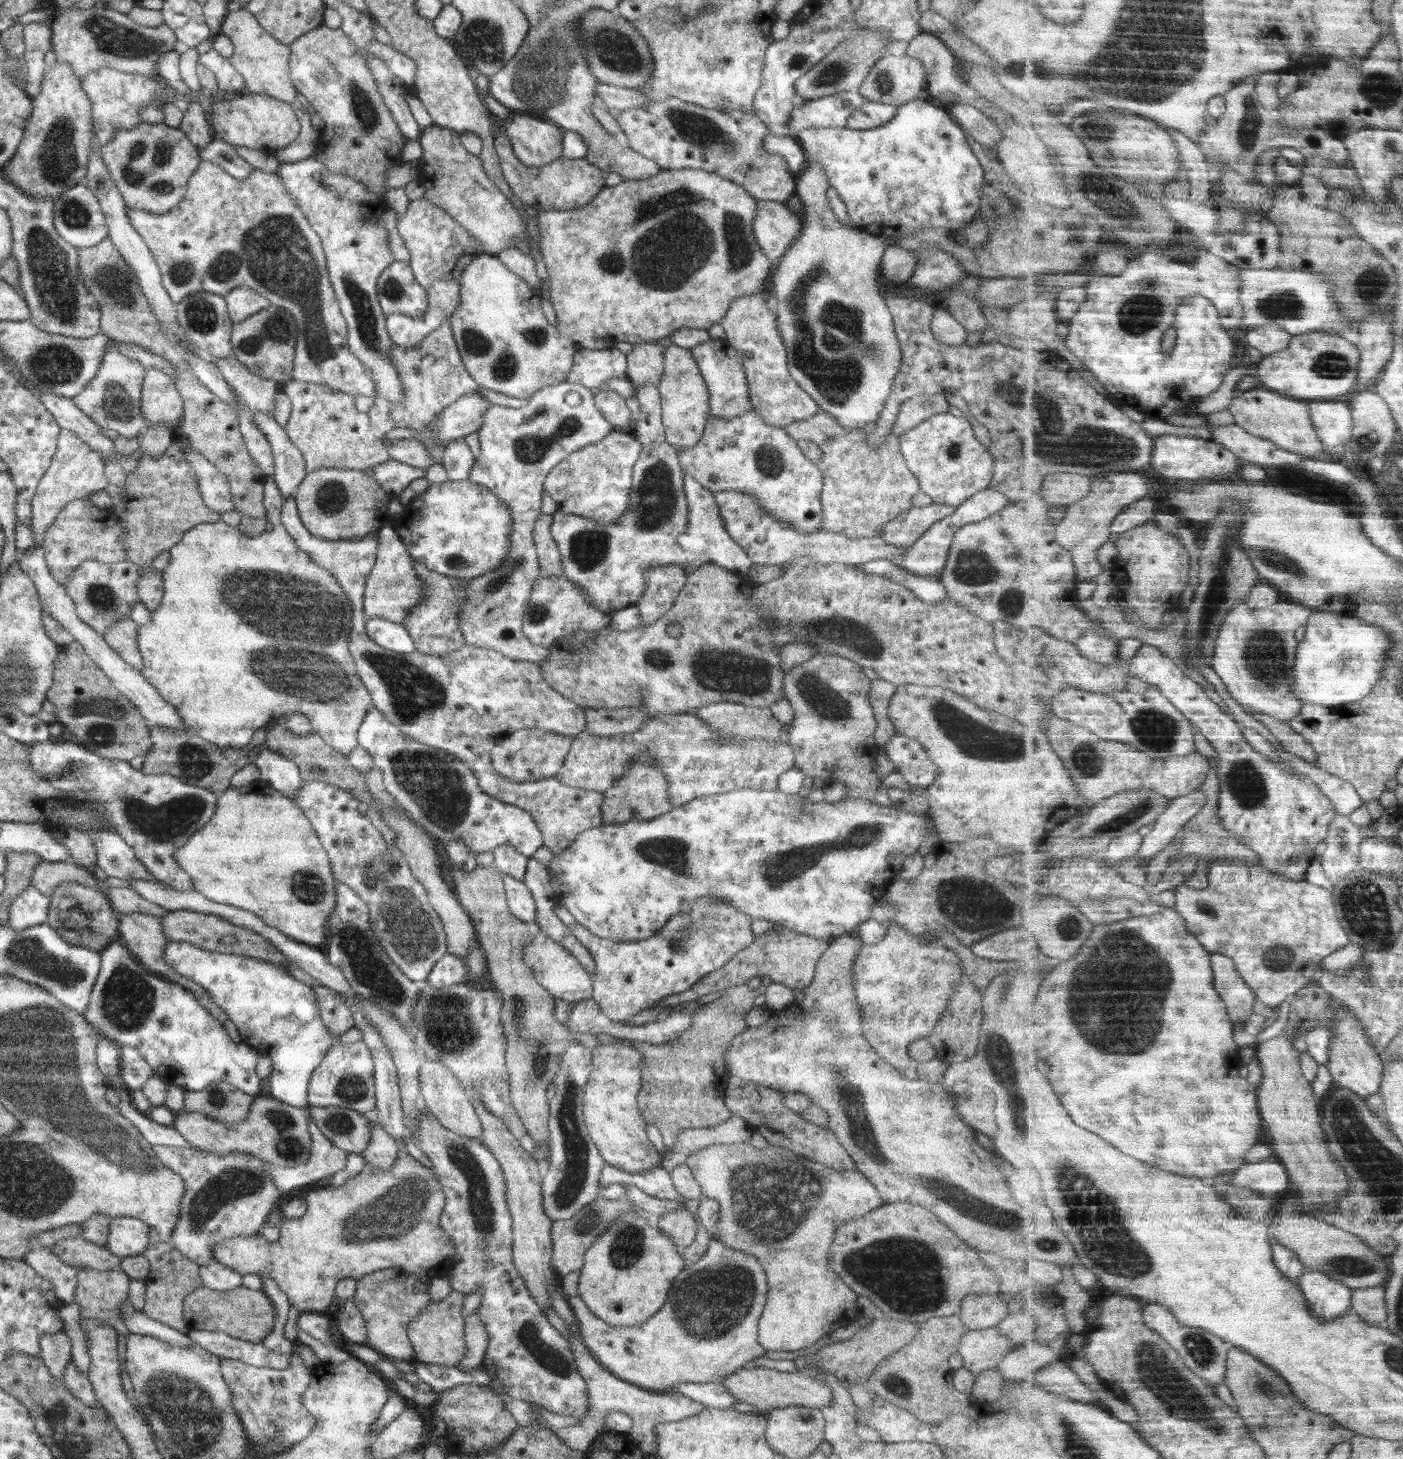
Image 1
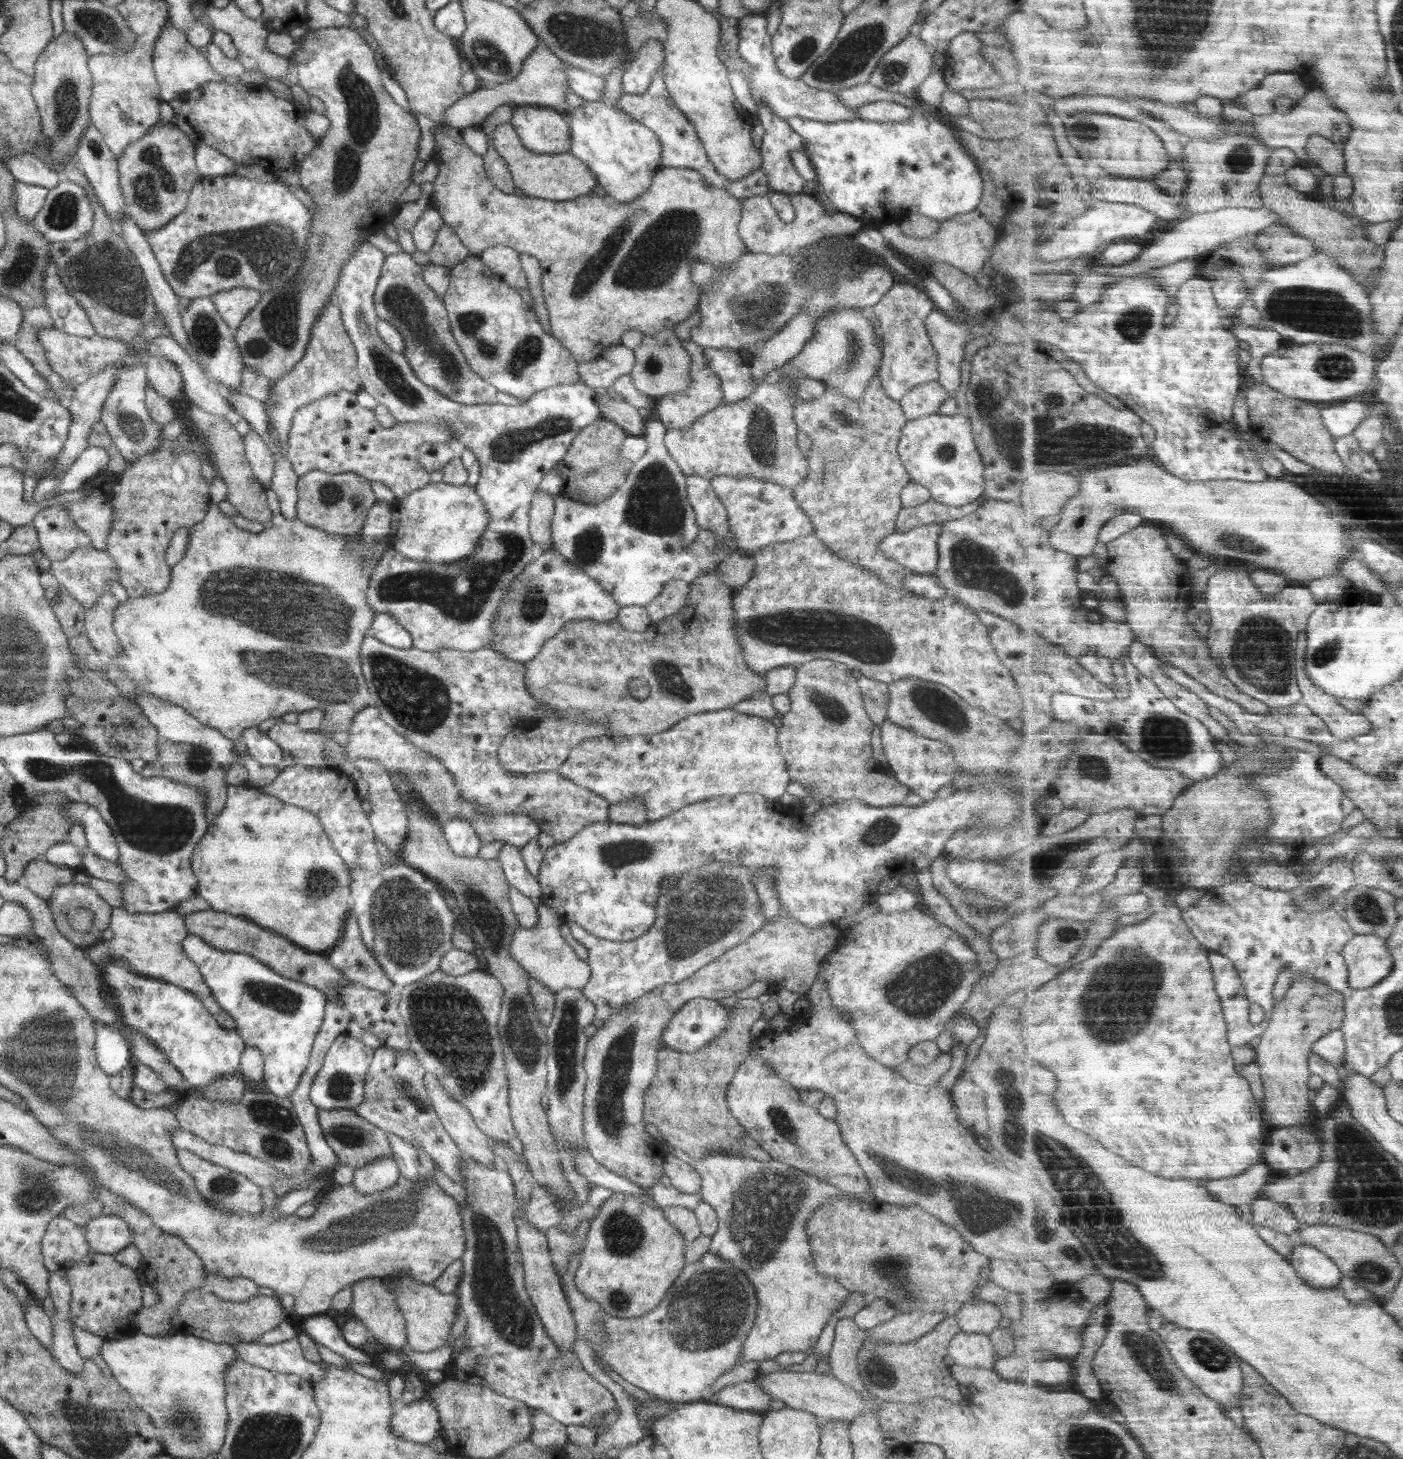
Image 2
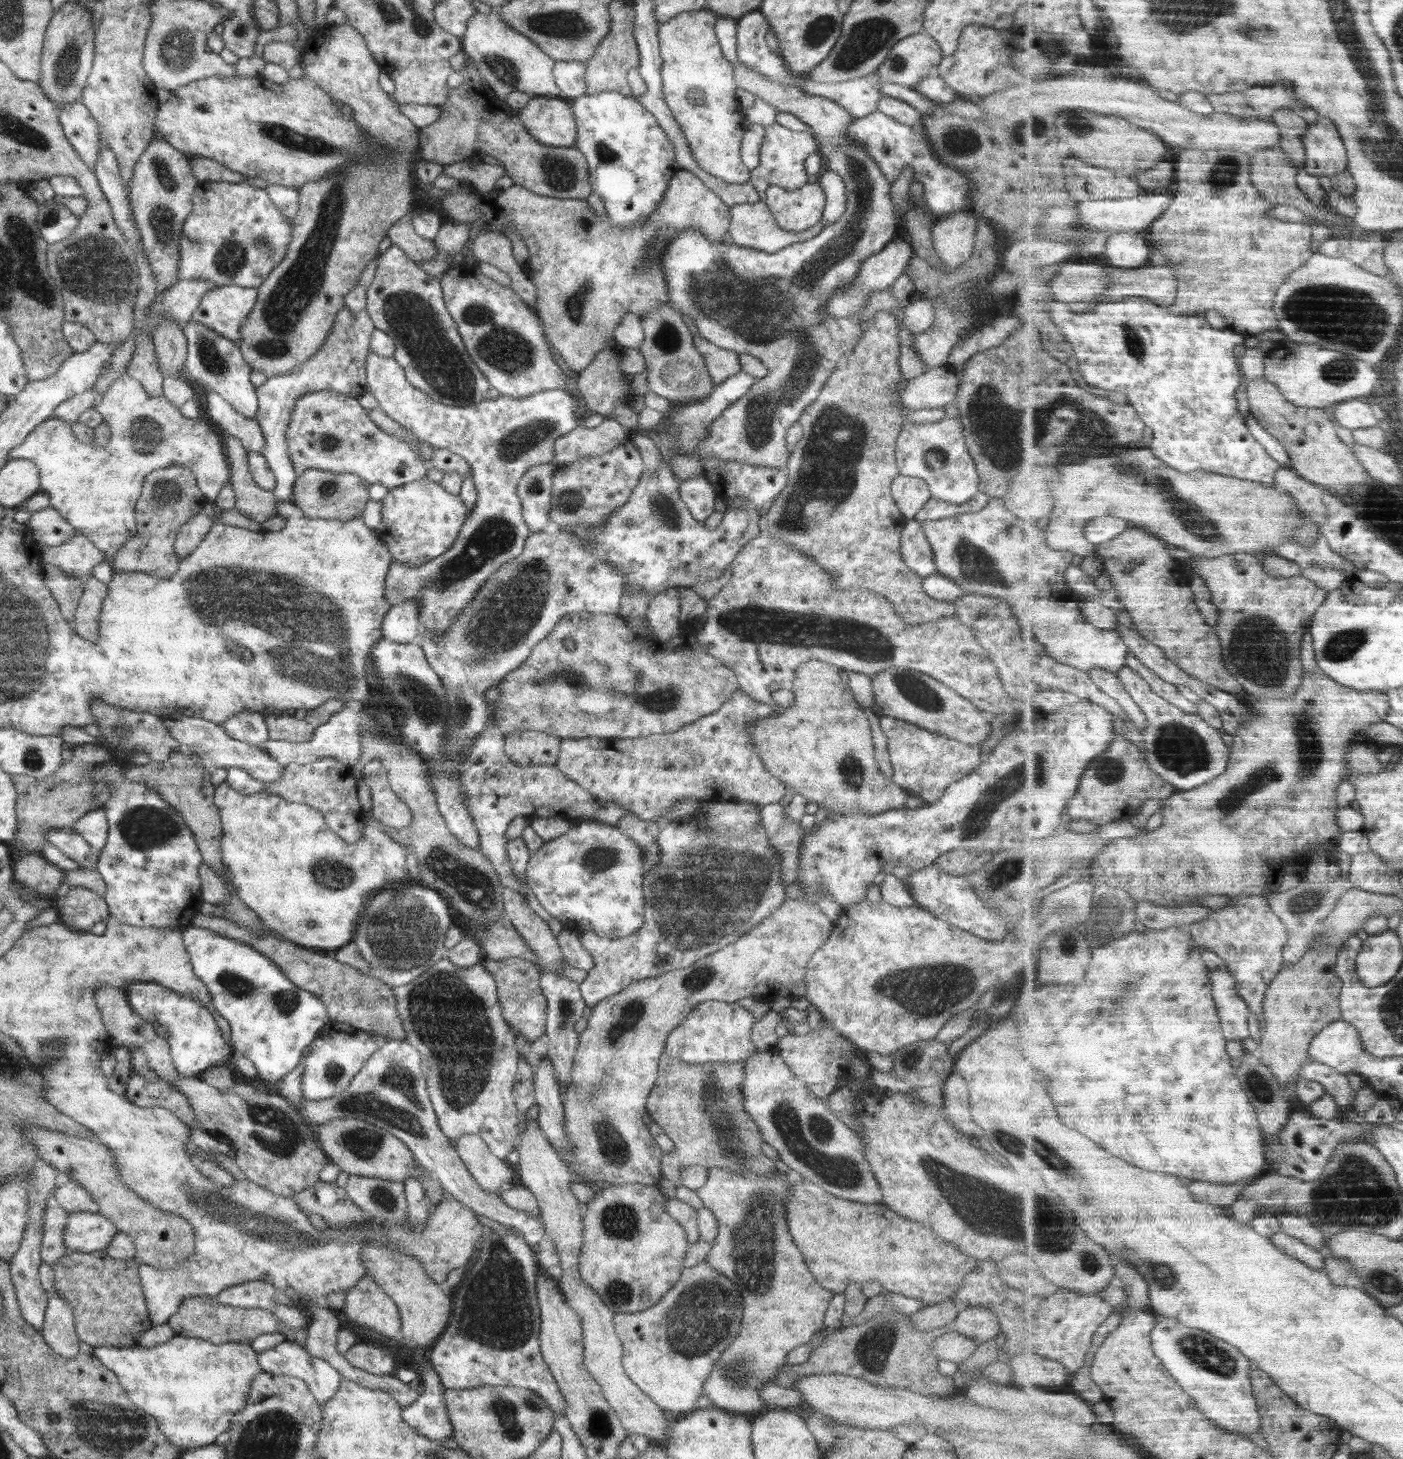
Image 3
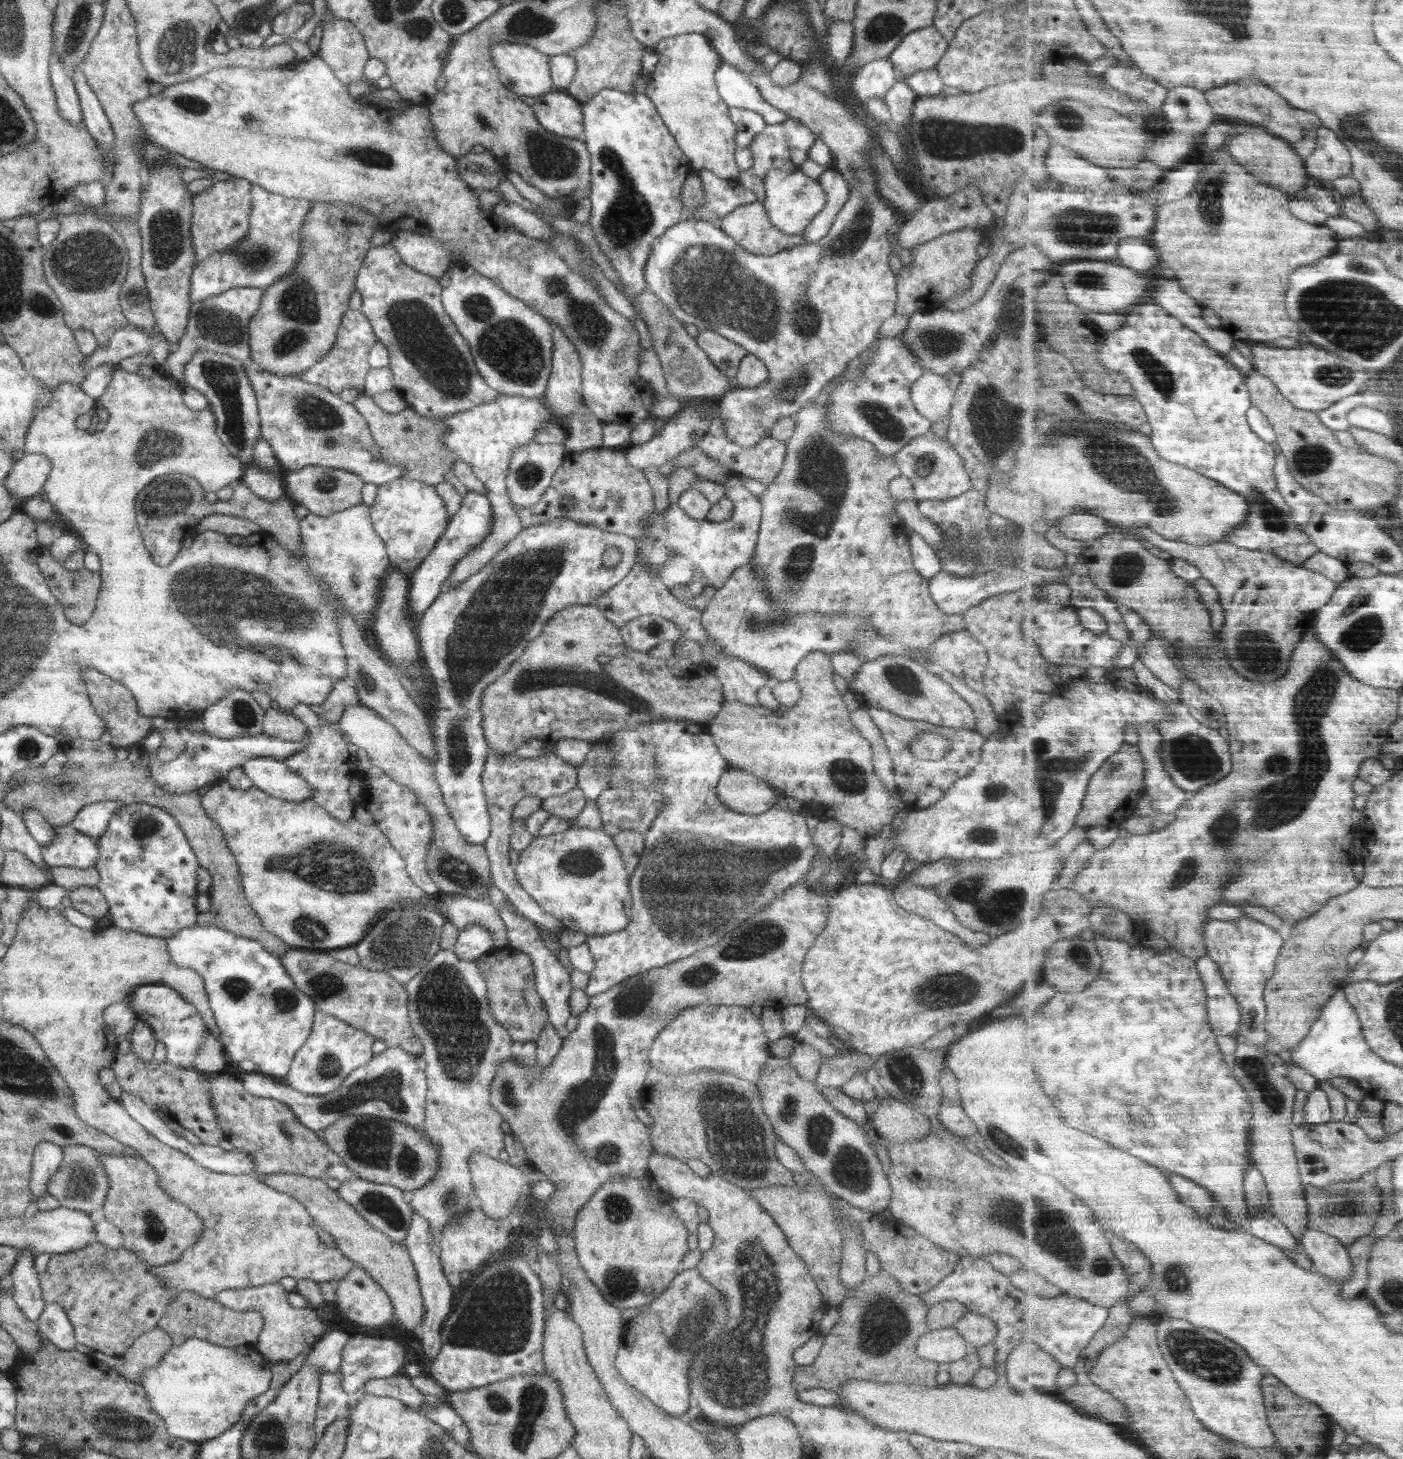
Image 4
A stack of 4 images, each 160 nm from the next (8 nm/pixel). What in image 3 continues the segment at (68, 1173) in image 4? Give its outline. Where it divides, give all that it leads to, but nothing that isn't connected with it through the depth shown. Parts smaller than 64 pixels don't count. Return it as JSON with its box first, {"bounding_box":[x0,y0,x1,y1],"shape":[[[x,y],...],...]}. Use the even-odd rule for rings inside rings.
{"bounding_box":[53,1179,99,1215],"shape":[[[69,1179],[68,1183],[60,1188],[55,1188],[53,1203],[64,1208],[70,1215],[76,1212],[99,1213],[98,1204],[92,1199],[90,1192],[74,1179]]]}

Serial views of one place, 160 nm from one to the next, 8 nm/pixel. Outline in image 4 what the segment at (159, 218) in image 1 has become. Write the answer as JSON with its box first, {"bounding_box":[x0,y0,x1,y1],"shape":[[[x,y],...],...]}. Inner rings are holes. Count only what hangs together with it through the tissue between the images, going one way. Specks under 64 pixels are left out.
{"bounding_box":[190,177,378,403],"shape":[[[234,177],[230,181],[213,182],[206,192],[198,193],[192,197],[193,218],[190,235],[192,235],[192,247],[196,253],[196,262],[202,262],[216,251],[226,251],[236,247],[250,229],[251,183],[247,180]],[[348,309],[340,322],[336,342],[324,358],[313,364],[308,370],[298,374],[300,380],[310,384],[318,384],[329,388],[335,395],[348,403],[354,402],[365,394],[365,378],[371,366],[368,364],[368,354],[372,346],[378,342],[372,325],[361,310]]]}

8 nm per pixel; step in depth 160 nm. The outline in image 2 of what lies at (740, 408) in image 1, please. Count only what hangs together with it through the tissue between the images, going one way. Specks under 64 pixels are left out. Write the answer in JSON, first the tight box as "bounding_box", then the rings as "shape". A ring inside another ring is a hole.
{"bounding_box":[704,347,754,404],"shape":[[[704,347],[704,357],[721,380],[723,404],[740,402],[754,392],[752,362],[742,357],[740,350]]]}

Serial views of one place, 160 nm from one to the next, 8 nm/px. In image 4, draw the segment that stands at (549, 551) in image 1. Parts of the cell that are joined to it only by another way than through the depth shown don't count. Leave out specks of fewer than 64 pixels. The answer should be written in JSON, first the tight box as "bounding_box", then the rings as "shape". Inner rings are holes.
{"bounding_box":[506,442,568,508],"shape":[[[531,442],[526,446],[519,446],[511,456],[509,473],[506,477],[506,492],[513,504],[528,508],[536,504],[550,487],[554,473],[562,466],[568,451],[563,444]]]}

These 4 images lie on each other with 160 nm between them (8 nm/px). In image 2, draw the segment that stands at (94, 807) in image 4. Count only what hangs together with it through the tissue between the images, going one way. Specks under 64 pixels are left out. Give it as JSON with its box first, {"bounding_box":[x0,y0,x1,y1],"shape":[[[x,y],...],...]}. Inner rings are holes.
{"bounding_box":[70,803,119,864],"shape":[[[73,803],[70,816],[84,827],[88,846],[104,860],[119,864],[119,850],[112,830],[103,820],[102,815],[85,803]]]}

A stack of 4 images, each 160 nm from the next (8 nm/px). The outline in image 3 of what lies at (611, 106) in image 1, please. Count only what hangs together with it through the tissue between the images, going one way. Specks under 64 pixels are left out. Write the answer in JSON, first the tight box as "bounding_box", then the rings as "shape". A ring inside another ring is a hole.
{"bounding_box":[553,60,586,100],"shape":[[[558,60],[553,66],[553,75],[562,98],[572,100],[586,94],[586,65],[574,60]]]}

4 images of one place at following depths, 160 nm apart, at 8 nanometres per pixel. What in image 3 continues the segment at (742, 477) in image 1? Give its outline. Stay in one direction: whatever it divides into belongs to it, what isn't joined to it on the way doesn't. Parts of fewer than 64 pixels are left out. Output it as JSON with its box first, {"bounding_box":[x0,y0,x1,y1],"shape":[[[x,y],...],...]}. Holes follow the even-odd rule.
{"bounding_box":[662,60,897,471],"shape":[[[739,60],[737,62],[732,62],[732,66],[735,72],[735,83],[738,87],[747,90],[749,93],[752,93],[753,96],[763,98],[766,102],[769,102],[771,105],[774,105],[779,112],[789,112],[794,116],[797,116],[803,123],[806,123],[812,132],[812,136],[817,140],[818,152],[824,156],[828,164],[828,168],[832,169],[834,172],[837,172],[838,175],[842,177],[843,185],[846,189],[847,194],[847,208],[842,214],[842,217],[834,224],[830,224],[828,228],[823,228],[818,235],[814,236],[814,239],[795,243],[794,245],[786,246],[782,250],[773,253],[767,254],[766,252],[758,251],[754,248],[742,247],[741,245],[736,245],[732,241],[724,243],[712,243],[704,237],[704,232],[694,231],[694,229],[684,229],[684,231],[678,232],[678,237],[672,239],[668,243],[668,247],[664,249],[662,253],[662,264],[664,270],[664,280],[666,280],[666,289],[669,292],[669,302],[668,304],[678,312],[682,312],[683,316],[687,321],[691,321],[695,327],[697,327],[697,332],[702,338],[710,341],[710,343],[718,346],[719,348],[726,349],[734,353],[746,353],[751,356],[756,356],[763,363],[764,366],[768,367],[769,373],[765,381],[755,382],[750,390],[745,394],[744,397],[737,399],[734,404],[731,404],[720,413],[718,418],[715,418],[707,428],[707,437],[700,443],[697,444],[697,447],[693,450],[693,454],[676,454],[676,455],[693,455],[699,460],[699,463],[704,466],[705,460],[709,456],[715,456],[718,460],[731,460],[731,462],[743,462],[744,464],[755,464],[756,466],[773,466],[774,468],[779,468],[780,470],[787,471],[787,464],[789,459],[789,451],[786,449],[787,440],[786,433],[787,428],[790,428],[793,424],[799,422],[800,416],[802,416],[802,411],[809,405],[814,402],[823,387],[823,384],[828,380],[828,377],[834,372],[834,369],[838,366],[838,363],[842,358],[846,357],[849,353],[854,350],[854,346],[858,344],[859,336],[861,335],[861,324],[865,323],[876,311],[888,311],[897,307],[897,300],[891,295],[891,289],[881,290],[880,292],[871,292],[869,296],[869,303],[857,314],[853,314],[851,318],[836,318],[827,314],[825,312],[825,306],[827,305],[827,300],[831,299],[838,291],[843,291],[846,288],[852,286],[852,282],[856,280],[858,272],[860,272],[860,267],[864,264],[866,258],[877,254],[882,251],[882,248],[885,248],[888,243],[890,243],[895,238],[896,234],[896,218],[894,212],[896,211],[894,206],[890,201],[890,179],[888,179],[885,174],[880,170],[878,163],[875,162],[873,158],[869,155],[869,152],[855,140],[847,134],[847,126],[850,123],[854,123],[856,118],[854,118],[845,108],[842,108],[839,104],[836,104],[833,100],[826,98],[825,96],[812,96],[801,90],[795,82],[773,82],[769,80],[767,76],[751,70],[744,66]]]}

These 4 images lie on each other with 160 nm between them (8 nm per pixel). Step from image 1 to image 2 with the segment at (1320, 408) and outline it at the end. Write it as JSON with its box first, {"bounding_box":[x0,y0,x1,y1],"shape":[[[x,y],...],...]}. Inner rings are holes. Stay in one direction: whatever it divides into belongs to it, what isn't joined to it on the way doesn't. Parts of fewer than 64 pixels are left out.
{"bounding_box":[1323,400,1372,438],"shape":[[[1350,400],[1324,409],[1323,419],[1330,432],[1337,438],[1355,434],[1357,428],[1372,415],[1372,406]]]}

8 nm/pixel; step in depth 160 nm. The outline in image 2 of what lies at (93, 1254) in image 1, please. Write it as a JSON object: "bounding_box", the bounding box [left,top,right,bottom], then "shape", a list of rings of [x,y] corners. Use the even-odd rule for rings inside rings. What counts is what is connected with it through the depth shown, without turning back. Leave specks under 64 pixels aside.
{"bounding_box":[41,1216,92,1272],"shape":[[[63,1216],[52,1219],[41,1245],[44,1266],[52,1272],[63,1272],[92,1253],[84,1233],[83,1226],[76,1226]]]}

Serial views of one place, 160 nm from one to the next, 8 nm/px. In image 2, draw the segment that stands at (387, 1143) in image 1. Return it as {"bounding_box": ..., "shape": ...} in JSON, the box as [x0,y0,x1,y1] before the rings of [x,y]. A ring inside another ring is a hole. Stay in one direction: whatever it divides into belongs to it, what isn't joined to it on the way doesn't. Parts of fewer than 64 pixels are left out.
{"bounding_box":[352,1155,401,1196],"shape":[[[382,1155],[375,1161],[370,1161],[364,1168],[354,1170],[352,1186],[358,1194],[368,1196],[374,1192],[394,1188],[401,1178],[400,1170],[393,1157]]]}

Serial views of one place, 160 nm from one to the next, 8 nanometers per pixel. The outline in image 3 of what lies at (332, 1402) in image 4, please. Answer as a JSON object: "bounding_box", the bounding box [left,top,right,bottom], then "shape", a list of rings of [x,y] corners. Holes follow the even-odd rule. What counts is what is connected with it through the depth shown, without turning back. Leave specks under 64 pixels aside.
{"bounding_box":[257,1340,343,1406],"shape":[[[288,1340],[281,1342],[278,1346],[257,1353],[257,1361],[264,1373],[275,1374],[281,1379],[284,1377],[300,1378],[306,1382],[310,1392],[322,1406],[340,1388],[343,1376],[326,1360],[312,1356],[304,1347]]]}

